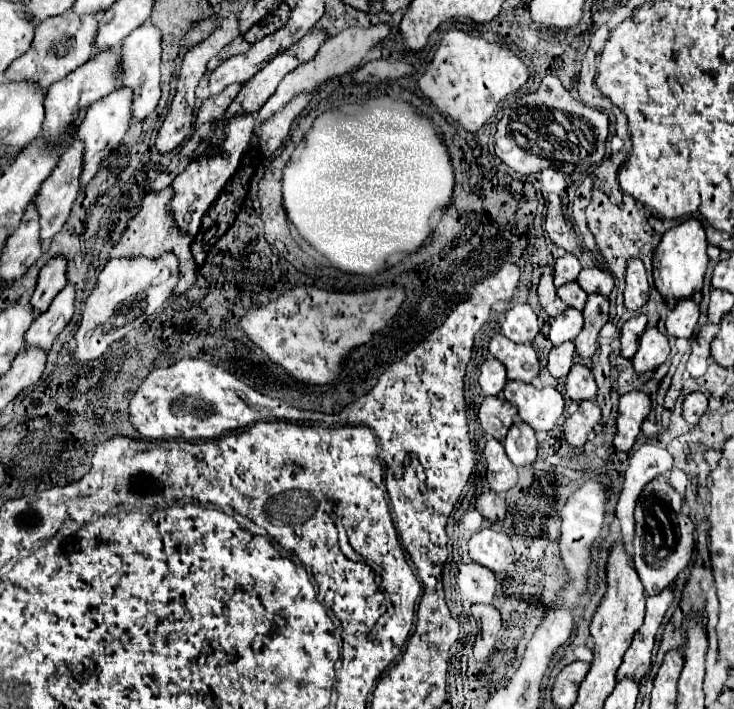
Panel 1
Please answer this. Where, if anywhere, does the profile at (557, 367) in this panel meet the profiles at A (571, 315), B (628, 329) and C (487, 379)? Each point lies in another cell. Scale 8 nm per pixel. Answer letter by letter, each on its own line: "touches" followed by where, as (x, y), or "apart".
A: touches (563, 342)
B: apart
C: apart

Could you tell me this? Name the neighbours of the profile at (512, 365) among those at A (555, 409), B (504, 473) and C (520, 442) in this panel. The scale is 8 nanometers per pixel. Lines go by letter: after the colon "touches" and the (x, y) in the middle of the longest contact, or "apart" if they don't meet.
A: touches (518, 380)
B: apart
C: apart

